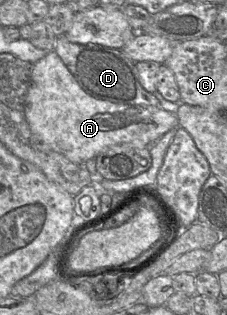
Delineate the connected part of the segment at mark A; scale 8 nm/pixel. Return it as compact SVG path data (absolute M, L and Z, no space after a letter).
M49 51L33 65L26 97L25 117L33 136L40 143L76 164L84 164L87 160L96 158L103 150L115 145L129 144L137 148L145 148L157 142L169 130L179 127L177 116L162 107L116 104L92 97L78 84L54 51Z

